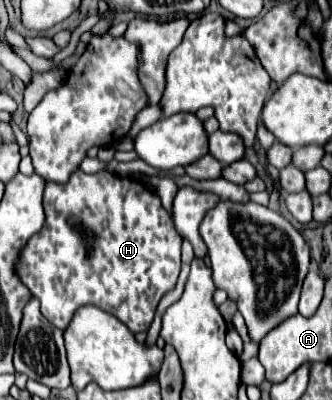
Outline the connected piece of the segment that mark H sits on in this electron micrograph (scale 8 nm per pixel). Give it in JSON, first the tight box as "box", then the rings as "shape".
{"box":[17,170,181,334],"shape":[[[77,170],[65,184],[47,182],[43,206],[47,214],[45,228],[31,238],[17,262],[17,274],[39,298],[43,316],[63,330],[79,306],[95,304],[119,318],[133,334],[147,332],[159,300],[175,288],[181,270],[181,236],[161,206],[161,198],[131,176],[121,178],[107,170],[97,174]]]}

